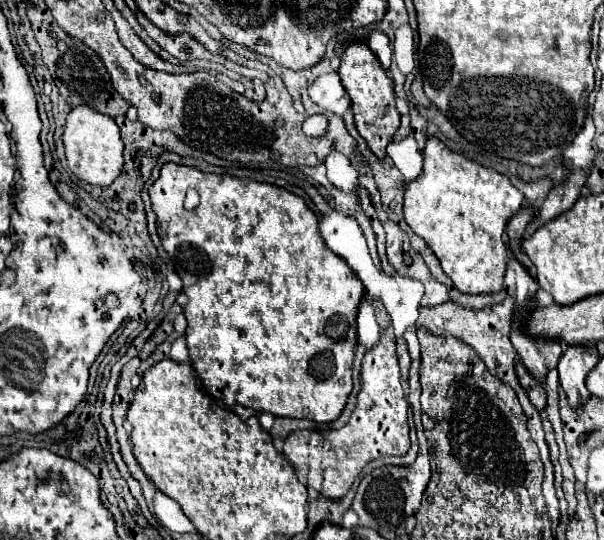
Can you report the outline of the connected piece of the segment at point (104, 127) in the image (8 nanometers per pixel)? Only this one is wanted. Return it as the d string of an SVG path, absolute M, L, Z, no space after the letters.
M76 106L66 118L62 140L66 146L68 166L80 180L96 186L110 186L122 172L124 144L120 138L120 128L116 126L114 118L100 114L88 106Z

